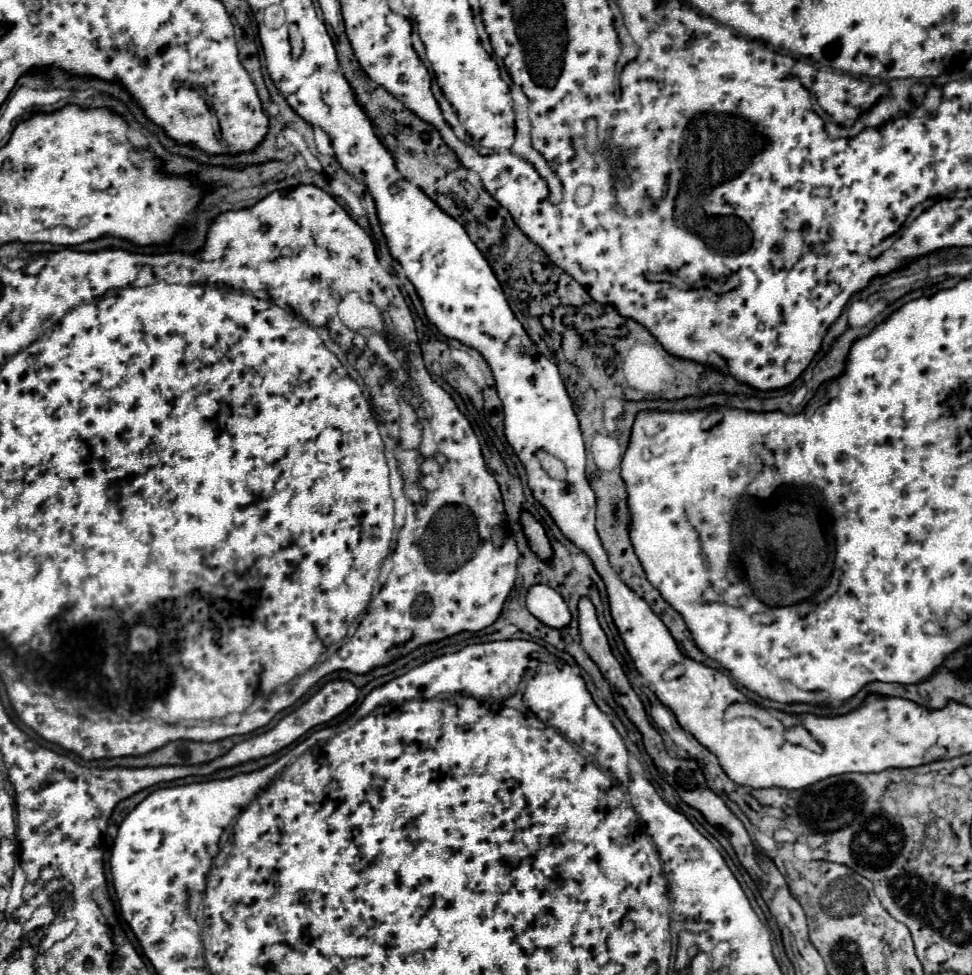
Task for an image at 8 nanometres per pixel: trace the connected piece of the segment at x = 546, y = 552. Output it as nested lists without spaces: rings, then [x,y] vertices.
[[[522,513],[522,525],[524,525],[524,531],[526,531],[526,537],[530,541],[530,547],[532,551],[542,557],[542,559],[548,559],[552,555],[552,549],[550,549],[550,543],[548,543],[548,537],[542,529],[542,525],[530,515],[530,513]]]

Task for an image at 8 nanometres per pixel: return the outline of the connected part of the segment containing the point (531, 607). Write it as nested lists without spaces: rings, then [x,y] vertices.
[[[534,585],[528,591],[526,607],[536,619],[540,619],[548,627],[564,629],[570,623],[570,611],[564,603],[562,595],[548,585]]]

